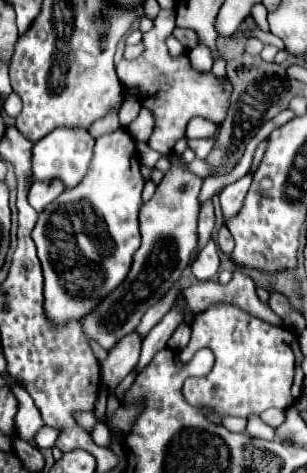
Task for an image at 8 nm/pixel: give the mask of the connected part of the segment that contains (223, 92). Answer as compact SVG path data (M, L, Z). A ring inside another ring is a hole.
M156 17L154 27L144 33L142 45L144 51L132 61L120 61L116 67L118 77L124 87L134 87L140 95L142 107L150 109L154 115L154 131L150 137L150 147L162 155L170 153L174 143L184 137L186 125L192 117L204 117L216 125L226 119L232 95L232 83L228 77L216 77L212 71L200 73L190 65L188 53L172 57L166 49L166 37L170 33L170 17Z

